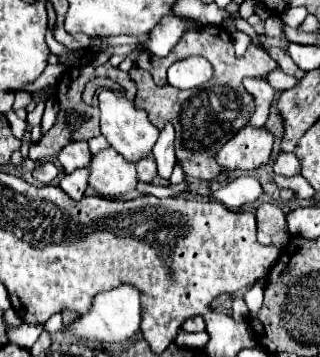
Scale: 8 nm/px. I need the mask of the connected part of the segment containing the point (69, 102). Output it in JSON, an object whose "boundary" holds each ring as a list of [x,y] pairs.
{"boundary":[[[104,63],[104,65],[100,65],[100,67],[82,67],[82,69],[70,69],[68,73],[66,73],[66,77],[64,77],[64,85],[60,87],[60,91],[58,91],[58,95],[56,95],[56,99],[58,99],[58,105],[60,105],[60,113],[58,113],[58,117],[56,117],[56,123],[54,123],[54,127],[48,131],[48,133],[44,133],[42,135],[42,139],[40,141],[30,141],[30,159],[32,161],[42,161],[42,159],[52,159],[52,157],[56,157],[60,151],[62,151],[62,147],[66,147],[68,143],[72,143],[72,141],[88,141],[88,139],[92,139],[92,137],[98,137],[100,135],[100,125],[98,123],[90,123],[90,115],[86,117],[86,103],[82,101],[82,91],[84,91],[84,85],[92,79],[92,77],[110,77],[110,79],[114,79],[116,83],[120,83],[124,89],[126,89],[126,97],[130,95],[130,77],[126,79],[126,75],[128,73],[124,73],[124,71],[120,71],[118,67],[112,67],[110,63]]]}

